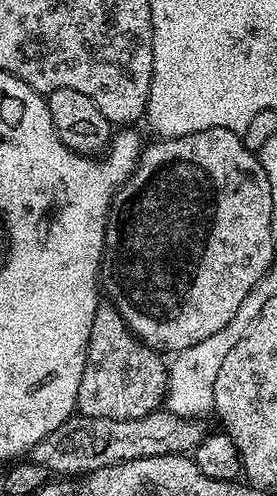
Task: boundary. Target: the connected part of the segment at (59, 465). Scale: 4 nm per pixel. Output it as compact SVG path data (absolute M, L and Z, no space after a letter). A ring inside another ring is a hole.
M157 411L138 419L110 419L109 417L82 416L69 417L66 423L46 435L41 443L32 448L29 460L46 467L49 474L86 475L102 467L117 465L130 459L146 459L154 455L171 453L191 454L206 435L206 428L200 421L179 417L179 412Z

